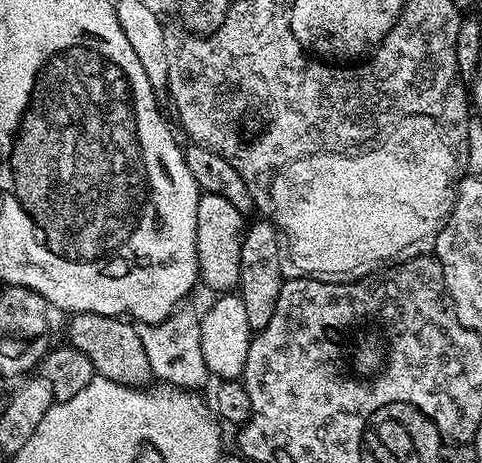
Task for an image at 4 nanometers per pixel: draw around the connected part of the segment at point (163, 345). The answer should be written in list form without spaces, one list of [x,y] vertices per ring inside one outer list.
[[[176,309],[165,321],[144,323],[138,328],[141,344],[149,359],[151,374],[164,384],[184,389],[203,389],[209,380],[204,354],[201,349],[202,325],[198,311]]]

